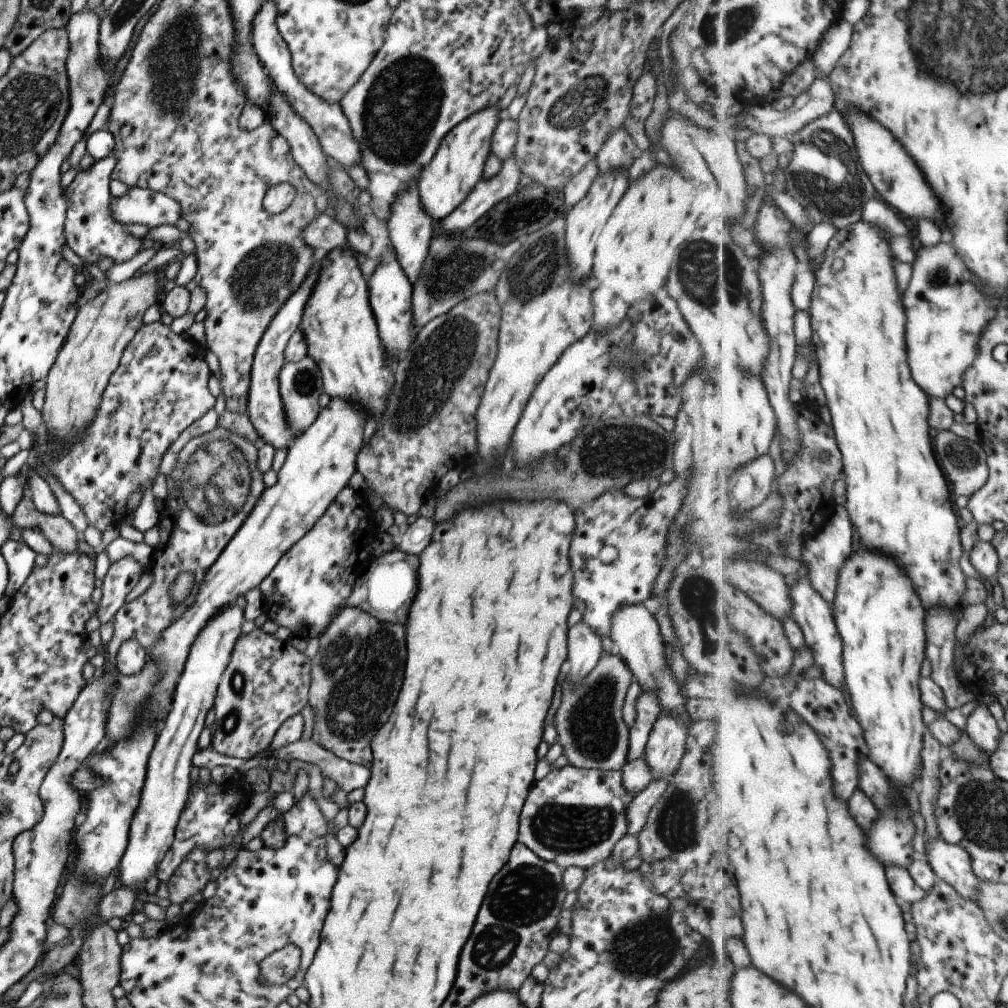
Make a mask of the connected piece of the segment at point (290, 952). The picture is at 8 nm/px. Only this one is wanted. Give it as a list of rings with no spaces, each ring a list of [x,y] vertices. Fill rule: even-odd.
[[[288,945],[278,949],[276,952],[269,954],[260,964],[260,980],[264,985],[285,985],[297,973],[300,975],[299,968],[301,965],[301,948],[296,945]]]

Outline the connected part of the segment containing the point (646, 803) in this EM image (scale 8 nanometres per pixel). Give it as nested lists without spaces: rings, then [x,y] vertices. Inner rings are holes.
[[[658,779],[652,782],[637,795],[633,796],[627,808],[627,834],[637,836],[645,827],[648,815],[656,801],[664,794],[668,780]]]

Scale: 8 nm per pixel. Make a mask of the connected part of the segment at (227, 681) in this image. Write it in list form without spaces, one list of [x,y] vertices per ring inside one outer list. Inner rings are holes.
[[[261,628],[240,635],[231,654],[230,662],[222,673],[214,701],[215,720],[212,725],[211,748],[225,754],[248,760],[271,746],[276,731],[283,722],[300,713],[306,706],[311,685],[311,658]]]

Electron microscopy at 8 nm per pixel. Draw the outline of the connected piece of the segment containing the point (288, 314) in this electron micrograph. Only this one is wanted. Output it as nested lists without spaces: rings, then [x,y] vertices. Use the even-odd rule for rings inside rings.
[[[320,252],[317,254],[315,266],[306,277],[306,280],[301,284],[301,287],[287,299],[282,305],[282,308],[278,311],[278,314],[270,321],[269,327],[258,343],[252,370],[250,371],[251,381],[246,414],[255,426],[261,440],[264,443],[270,444],[270,446],[273,446],[276,450],[278,448],[285,448],[288,450],[298,436],[291,431],[286,420],[285,408],[279,391],[279,374],[282,365],[285,363],[285,350],[289,338],[293,335],[293,332],[299,328],[305,306],[307,305],[307,300],[316,284],[319,268],[323,263],[323,257],[325,257],[325,253]]]

